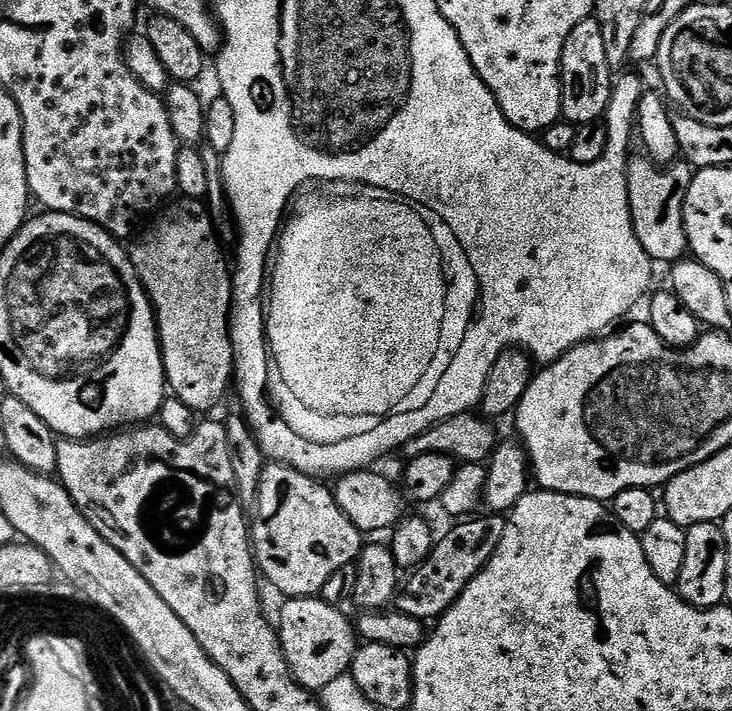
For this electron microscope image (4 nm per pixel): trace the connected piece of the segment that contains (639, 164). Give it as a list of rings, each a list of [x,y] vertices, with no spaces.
[[[633,155],[628,162],[628,197],[634,234],[638,234],[642,250],[646,250],[653,262],[683,260],[689,251],[684,225],[684,203],[694,169],[687,162],[661,166],[649,160],[647,155],[639,155]]]

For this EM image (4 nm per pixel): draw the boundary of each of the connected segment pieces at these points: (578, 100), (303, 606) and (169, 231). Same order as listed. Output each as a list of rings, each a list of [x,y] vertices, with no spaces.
[[[594,18],[578,22],[578,26],[570,30],[570,38],[566,38],[560,59],[560,107],[563,119],[577,126],[597,123],[608,111],[613,83],[614,70],[607,62],[599,22]]]
[[[288,598],[283,603],[278,635],[288,665],[292,668],[292,677],[309,690],[330,686],[334,678],[345,675],[351,669],[358,647],[353,621],[348,621],[337,605],[327,604],[319,598]]]
[[[187,198],[177,201],[177,204],[169,203],[155,217],[157,220],[131,241],[130,263],[136,271],[136,279],[144,288],[144,295],[152,303],[154,335],[160,341],[162,375],[170,392],[172,388],[171,395],[186,402],[186,406],[190,406],[193,412],[208,414],[230,392],[232,380],[230,330],[225,317],[224,320],[220,317],[220,304],[216,301],[216,291],[220,288],[220,244],[216,241],[212,220],[201,201]]]

